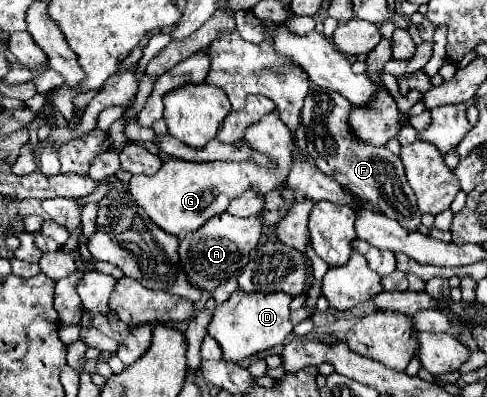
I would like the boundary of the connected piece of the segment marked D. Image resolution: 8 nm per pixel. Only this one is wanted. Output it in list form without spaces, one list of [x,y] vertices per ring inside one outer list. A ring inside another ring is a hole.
[[[234,291],[226,303],[214,309],[214,317],[208,325],[208,335],[220,343],[226,361],[232,361],[232,363],[244,361],[254,353],[260,353],[284,343],[286,335],[292,333],[292,323],[288,319],[290,301],[292,297],[288,297],[286,293],[260,295],[260,293]]]

